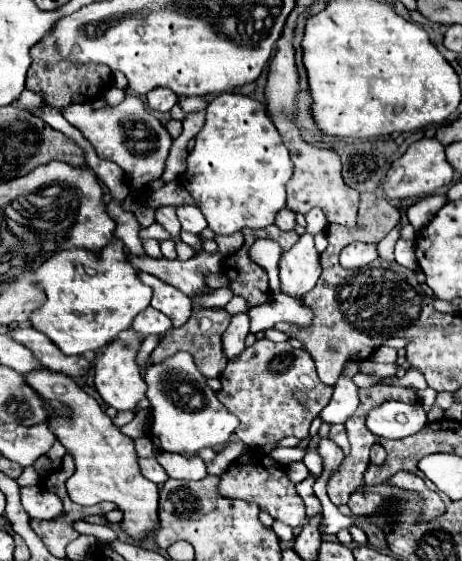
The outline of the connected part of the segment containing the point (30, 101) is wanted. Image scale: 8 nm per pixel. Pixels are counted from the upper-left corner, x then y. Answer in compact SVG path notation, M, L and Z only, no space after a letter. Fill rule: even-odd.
M25 89L23 95L17 99L17 107L19 109L33 109L33 107L41 107L41 105L45 105L41 95L37 95L37 93L29 91L29 89Z

